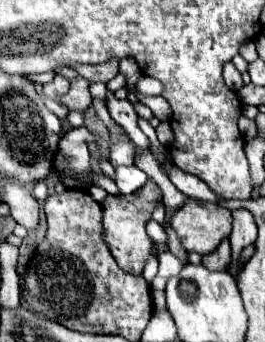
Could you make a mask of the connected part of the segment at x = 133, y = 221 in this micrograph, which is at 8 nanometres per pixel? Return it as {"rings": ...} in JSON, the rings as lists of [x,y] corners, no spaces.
{"rings":[[[148,179],[142,191],[136,191],[134,195],[108,195],[102,203],[104,209],[104,239],[110,247],[112,257],[118,261],[120,269],[140,275],[146,261],[152,257],[152,239],[146,233],[146,223],[152,219],[152,211],[162,205],[162,191],[160,187]]]}

